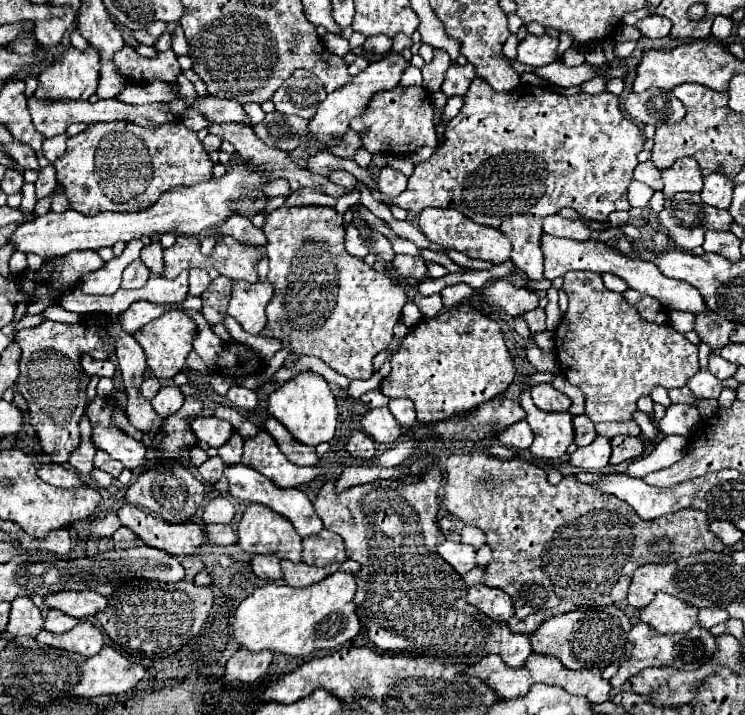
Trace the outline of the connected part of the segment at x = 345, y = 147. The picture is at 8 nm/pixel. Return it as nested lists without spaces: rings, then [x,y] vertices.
[[[348,130],[348,132],[344,134],[344,138],[340,140],[340,144],[336,144],[336,152],[332,152],[332,154],[342,156],[342,158],[354,158],[354,152],[356,152],[360,146],[362,146],[362,142],[360,142],[360,138],[356,136],[356,132]]]

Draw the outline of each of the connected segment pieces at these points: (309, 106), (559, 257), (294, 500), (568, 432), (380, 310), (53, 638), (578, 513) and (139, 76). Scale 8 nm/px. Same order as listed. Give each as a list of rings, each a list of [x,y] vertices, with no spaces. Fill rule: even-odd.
[[[306,70],[292,72],[290,78],[274,92],[272,102],[278,112],[296,114],[300,118],[310,118],[316,112],[316,106],[326,98],[326,90],[314,74]]]
[[[542,234],[540,248],[544,252],[544,276],[546,276],[546,280],[554,280],[556,276],[564,276],[570,270],[590,270],[590,272],[596,272],[596,274],[610,272],[610,274],[620,276],[628,284],[628,288],[638,290],[642,294],[648,294],[648,296],[660,300],[666,308],[686,310],[686,312],[692,312],[692,314],[706,310],[706,304],[704,304],[700,292],[696,292],[690,284],[666,278],[660,272],[660,268],[656,268],[652,262],[628,258],[616,246],[608,246],[606,242],[600,242],[600,240],[578,242],[578,240],[568,240],[568,238],[556,238],[556,236],[550,236],[550,234]]]
[[[230,464],[230,466],[224,466],[224,478],[228,478],[228,494],[238,498],[238,500],[244,500],[244,502],[258,502],[258,504],[264,504],[268,508],[272,508],[274,512],[286,516],[288,520],[292,520],[296,532],[302,536],[302,538],[308,538],[312,534],[318,534],[324,526],[322,526],[322,520],[316,516],[314,508],[312,508],[312,502],[308,500],[308,496],[298,490],[298,488],[278,488],[274,486],[268,478],[264,478],[260,472],[244,466],[244,464]]]
[[[526,386],[520,396],[520,406],[526,412],[526,420],[534,432],[530,452],[538,458],[560,458],[574,442],[572,414],[568,412],[544,412],[532,402],[530,388]]]
[[[280,206],[278,210],[274,210],[268,218],[266,218],[266,224],[264,224],[264,234],[266,234],[266,256],[270,260],[270,272],[268,272],[268,278],[270,278],[270,284],[274,286],[274,296],[270,298],[268,306],[266,306],[266,316],[268,316],[268,322],[262,330],[262,336],[270,336],[270,338],[278,338],[282,340],[284,346],[290,346],[292,348],[292,354],[310,354],[310,356],[318,356],[320,360],[324,360],[330,368],[334,368],[338,374],[344,374],[348,380],[354,380],[354,378],[360,378],[360,380],[368,380],[372,374],[374,374],[374,368],[372,368],[372,360],[374,356],[386,348],[390,342],[392,342],[392,328],[394,324],[400,320],[400,312],[402,312],[402,306],[408,302],[408,296],[404,292],[404,286],[390,278],[388,274],[384,272],[376,272],[372,266],[364,264],[362,258],[356,258],[352,254],[348,254],[344,250],[344,218],[336,214],[334,208],[326,208],[326,206]]]
[[[80,622],[70,632],[64,632],[64,634],[54,634],[54,632],[48,632],[48,630],[40,630],[36,640],[40,644],[60,648],[60,650],[78,652],[82,656],[94,656],[104,646],[102,632],[96,626],[92,626],[90,622]]]
[[[483,451],[452,454],[446,460],[446,472],[448,478],[440,502],[442,510],[484,530],[486,542],[494,550],[484,584],[504,590],[514,600],[516,614],[512,620],[508,620],[508,626],[514,634],[534,634],[544,620],[564,612],[622,602],[634,570],[642,564],[668,564],[682,556],[706,552],[708,548],[712,552],[724,550],[720,538],[708,532],[710,520],[700,510],[688,508],[656,520],[642,520],[626,502],[618,500],[616,496],[602,494],[592,486],[578,482],[574,476],[564,476],[558,486],[552,486],[542,468],[518,458],[501,460]],[[476,478],[496,478],[502,482],[500,490],[476,490],[476,485],[473,485]]]
[[[124,46],[118,56],[118,70],[132,82],[150,82],[154,78],[164,82],[176,82],[176,76],[182,72],[172,50],[158,52],[156,58],[140,56],[132,46]]]

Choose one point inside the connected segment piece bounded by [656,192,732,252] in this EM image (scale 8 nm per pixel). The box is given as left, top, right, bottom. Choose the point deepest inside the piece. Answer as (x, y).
(685, 217)

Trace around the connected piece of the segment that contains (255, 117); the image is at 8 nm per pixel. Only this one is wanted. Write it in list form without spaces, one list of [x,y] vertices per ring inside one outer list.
[[[248,102],[248,104],[244,104],[244,112],[248,114],[248,118],[250,118],[250,124],[256,124],[256,122],[260,122],[260,120],[264,118],[264,112],[262,112],[262,108],[260,108],[258,104],[254,104],[254,102]]]

